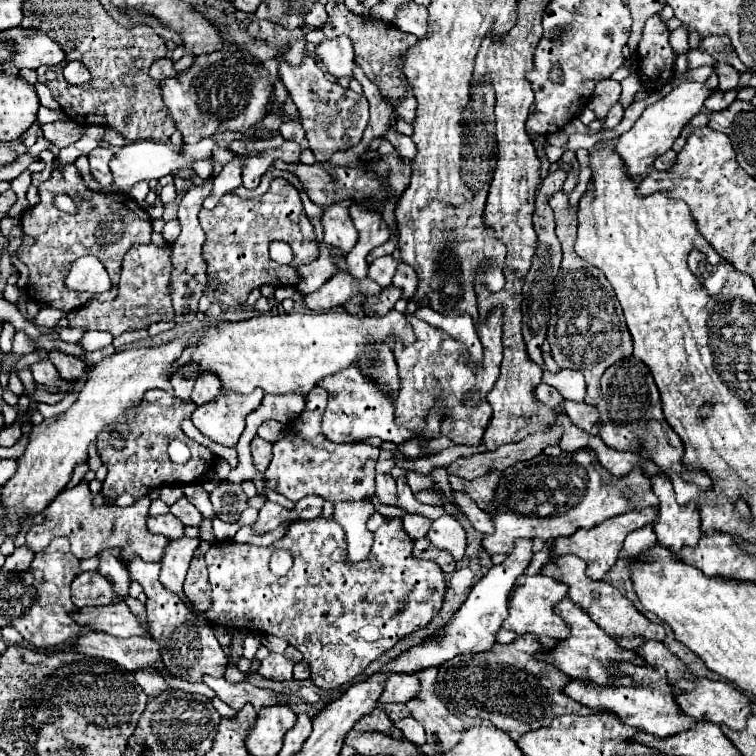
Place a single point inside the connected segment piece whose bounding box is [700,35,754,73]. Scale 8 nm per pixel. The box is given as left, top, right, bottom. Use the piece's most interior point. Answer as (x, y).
(719, 47)

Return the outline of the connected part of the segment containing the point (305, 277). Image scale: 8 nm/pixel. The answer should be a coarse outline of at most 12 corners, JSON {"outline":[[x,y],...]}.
{"outline":[[320,245],[320,257],[298,267],[296,289],[318,291],[340,269],[332,263],[338,249]]}

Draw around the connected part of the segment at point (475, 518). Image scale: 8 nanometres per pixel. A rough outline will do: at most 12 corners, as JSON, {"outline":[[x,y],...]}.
{"outline":[[452,491],[456,507],[480,533],[492,533],[492,519],[466,493]]}

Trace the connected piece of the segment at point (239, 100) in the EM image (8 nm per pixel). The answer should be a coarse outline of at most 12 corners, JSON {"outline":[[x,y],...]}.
{"outline":[[242,51],[198,55],[160,83],[194,143],[268,115],[270,73]]}

